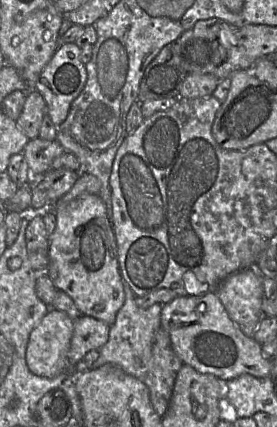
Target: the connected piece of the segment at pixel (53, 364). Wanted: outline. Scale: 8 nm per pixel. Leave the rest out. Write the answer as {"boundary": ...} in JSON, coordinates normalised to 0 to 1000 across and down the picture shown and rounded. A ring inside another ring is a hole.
{"boundary":[[[181,721],[108,785],[94,817],[105,867],[144,883],[195,885],[249,867],[242,829],[267,756],[242,733]]]}

